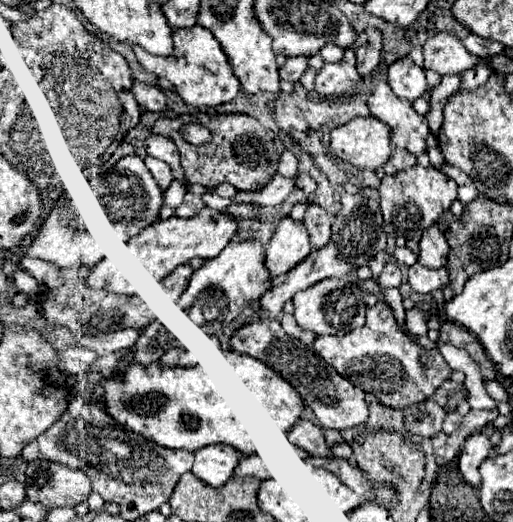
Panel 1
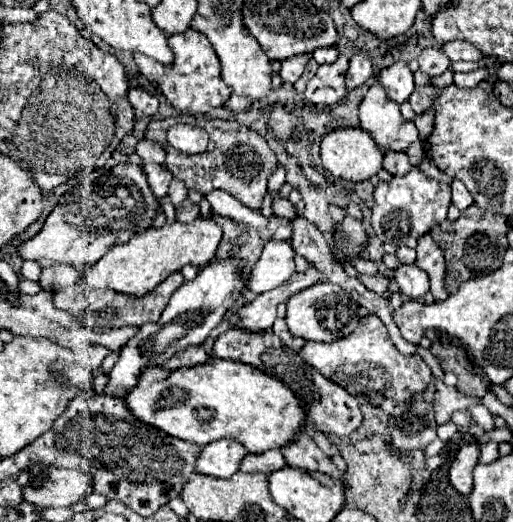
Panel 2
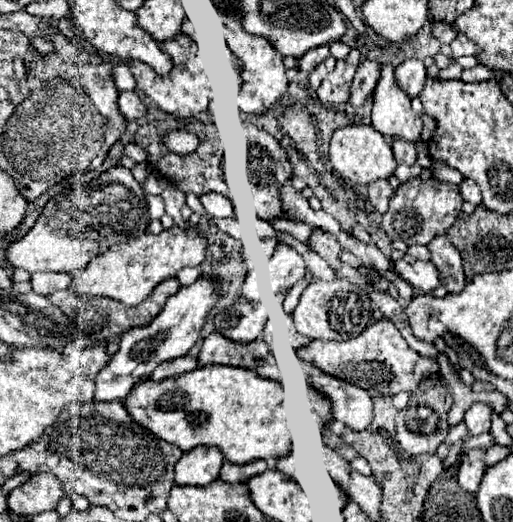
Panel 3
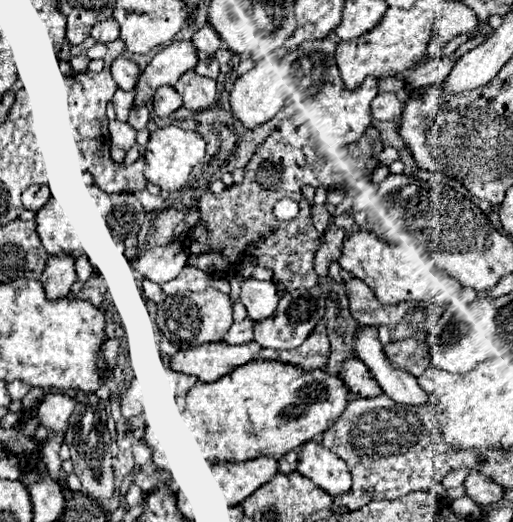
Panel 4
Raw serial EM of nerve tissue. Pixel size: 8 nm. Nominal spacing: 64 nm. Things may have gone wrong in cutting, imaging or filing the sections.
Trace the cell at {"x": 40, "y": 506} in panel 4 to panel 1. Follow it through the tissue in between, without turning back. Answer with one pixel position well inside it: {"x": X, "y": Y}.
{"x": 476, "y": 450}

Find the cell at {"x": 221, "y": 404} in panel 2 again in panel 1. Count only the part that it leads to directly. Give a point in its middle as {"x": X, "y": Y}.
{"x": 181, "y": 407}

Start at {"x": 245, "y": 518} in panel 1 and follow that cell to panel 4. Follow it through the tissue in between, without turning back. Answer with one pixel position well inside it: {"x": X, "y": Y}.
{"x": 281, "y": 507}

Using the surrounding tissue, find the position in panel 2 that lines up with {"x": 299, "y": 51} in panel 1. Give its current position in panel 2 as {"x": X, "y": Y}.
{"x": 293, "y": 55}

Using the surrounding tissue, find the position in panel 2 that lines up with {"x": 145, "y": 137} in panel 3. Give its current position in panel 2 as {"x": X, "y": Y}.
{"x": 153, "y": 134}

